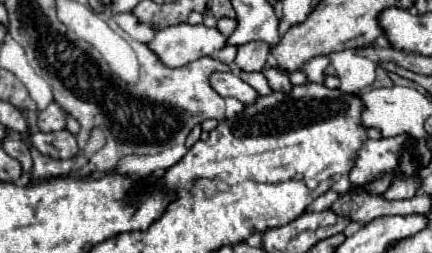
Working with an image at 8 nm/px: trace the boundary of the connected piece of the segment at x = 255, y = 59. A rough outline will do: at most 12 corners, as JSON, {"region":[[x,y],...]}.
{"region":[[250,41],[238,47],[242,71],[262,71],[270,45]]}

